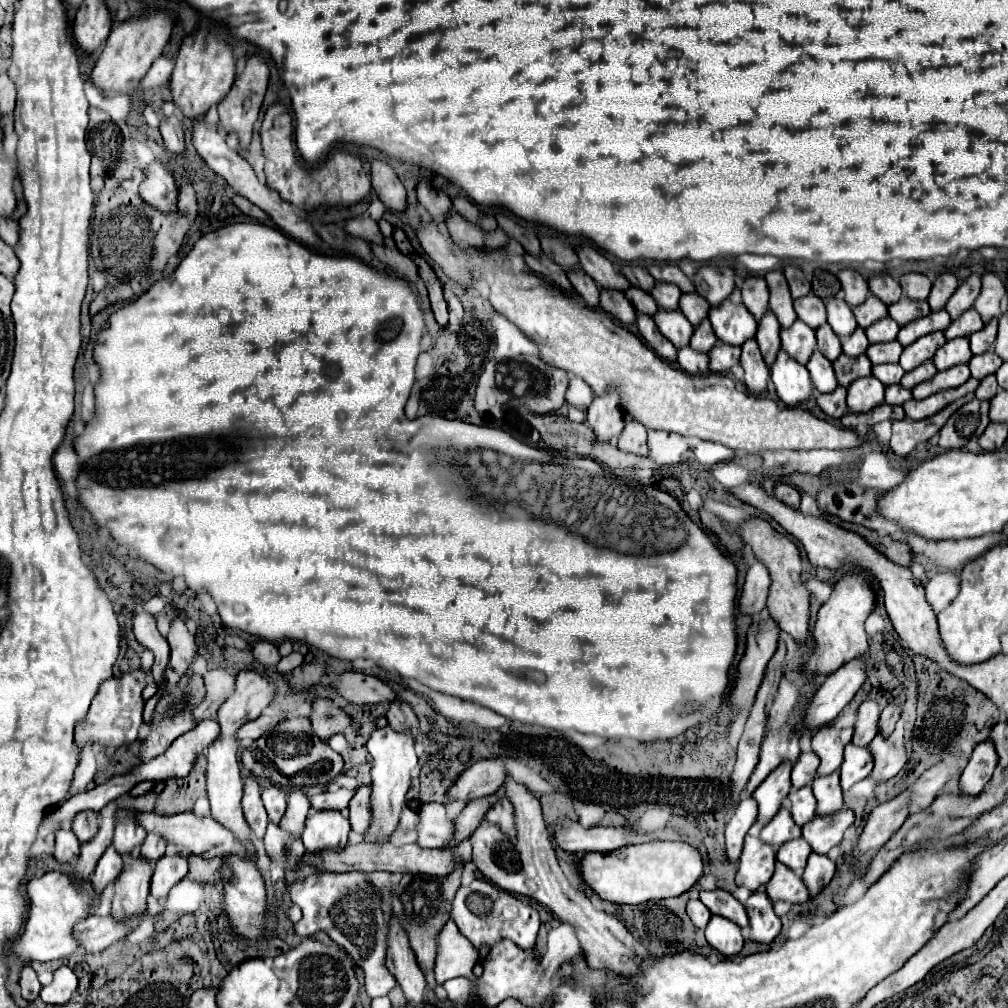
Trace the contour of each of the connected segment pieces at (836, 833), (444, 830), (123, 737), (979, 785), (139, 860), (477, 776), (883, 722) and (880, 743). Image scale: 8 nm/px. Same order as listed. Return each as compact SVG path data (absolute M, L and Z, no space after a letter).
M838 810L828 816L816 816L802 828L802 836L812 846L814 852L828 854L828 850L842 842L842 836L846 828L850 828L854 822L852 810Z
M438 802L422 804L418 824L418 844L422 848L444 848L454 836L454 820L446 816L446 806Z
M130 670L124 672L120 678L106 680L96 698L92 700L92 706L86 714L86 718L76 724L76 746L78 750L84 750L86 746L100 746L100 748L120 748L126 744L132 744L138 740L138 732L142 726L142 712L144 712L144 698L142 690L146 688L146 672L144 670Z
M990 740L978 744L972 752L968 766L964 768L964 772L960 776L962 792L970 794L970 796L980 794L984 790L986 782L992 778L996 766L998 766L998 754L996 754L994 744Z
M132 856L116 878L116 894L112 900L112 916L116 920L128 920L146 910L146 898L150 892L150 878L154 864L142 856Z
M502 758L480 760L462 772L456 784L448 790L448 796L460 802L470 802L480 796L490 796L504 786L506 778L508 770Z
M890 704L890 706L886 706L882 710L882 716L880 716L880 724L878 726L880 726L880 732L884 736L890 736L894 732L894 726L896 726L900 714L902 714L902 708L896 706L896 704Z
M880 734L870 742L870 750L874 756L874 770L870 776L876 778L878 782L886 782L886 780L894 778L908 760L904 746L896 748Z

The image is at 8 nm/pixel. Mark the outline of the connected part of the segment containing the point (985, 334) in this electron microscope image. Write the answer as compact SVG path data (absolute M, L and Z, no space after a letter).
M992 318L988 324L984 324L980 332L974 332L970 336L970 348L974 354L982 354L992 346L992 342L996 340L996 326L998 326L998 320Z

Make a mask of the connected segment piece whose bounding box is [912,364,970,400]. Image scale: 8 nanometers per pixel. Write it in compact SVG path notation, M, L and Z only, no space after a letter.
M956 364L948 370L942 370L938 372L932 380L926 380L924 384L918 384L916 388L912 388L912 394L916 400L922 400L922 398L928 398L940 390L946 390L946 388L956 388L960 384L964 384L966 380L970 378L970 368L968 364Z

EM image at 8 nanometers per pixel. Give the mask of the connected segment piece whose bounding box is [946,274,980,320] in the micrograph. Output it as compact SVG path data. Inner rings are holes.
M972 274L956 288L956 292L946 302L946 312L952 316L952 320L960 316L964 310L972 308L978 294L980 294L980 276Z

